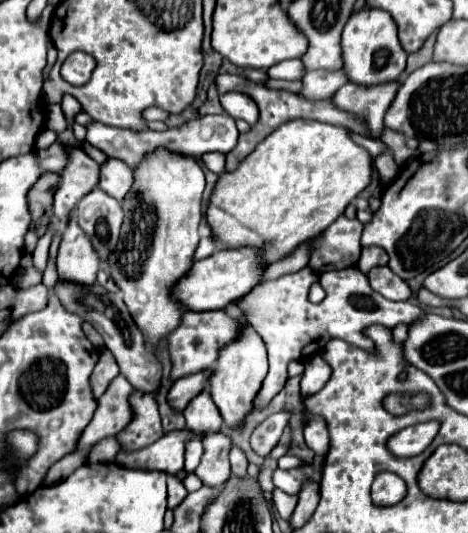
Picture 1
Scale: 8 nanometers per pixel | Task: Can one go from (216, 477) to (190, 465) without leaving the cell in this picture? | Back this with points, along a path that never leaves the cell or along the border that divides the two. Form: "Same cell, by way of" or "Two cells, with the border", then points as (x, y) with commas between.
Two cells, with the border (194, 473), (197, 470), (197, 467), (200, 465), (204, 453), (202, 439)

